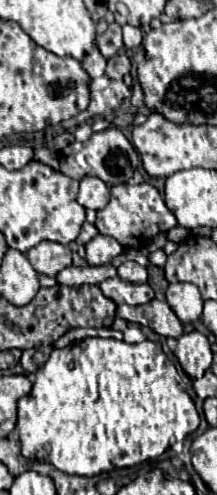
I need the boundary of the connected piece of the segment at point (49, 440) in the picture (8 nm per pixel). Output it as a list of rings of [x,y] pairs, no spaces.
[[[85,338],[81,342],[75,342],[67,348],[53,348],[49,360],[35,372],[37,380],[33,384],[33,390],[29,396],[23,396],[17,404],[19,410],[19,420],[17,420],[17,430],[19,430],[19,442],[21,442],[21,454],[25,458],[37,458],[37,460],[47,460],[53,464],[57,470],[65,474],[77,474],[77,476],[97,476],[101,472],[109,472],[115,466],[117,468],[127,468],[135,466],[143,460],[155,460],[159,458],[173,442],[184,441],[187,434],[195,432],[200,425],[200,416],[195,410],[195,404],[189,394],[180,386],[176,379],[179,379],[177,370],[173,362],[161,352],[159,346],[155,346],[151,340],[145,340],[141,344],[127,344],[115,338]]]

